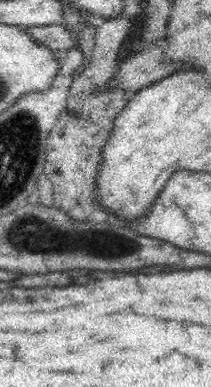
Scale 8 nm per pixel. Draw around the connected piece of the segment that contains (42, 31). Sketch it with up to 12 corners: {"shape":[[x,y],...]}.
{"shape":[[62,25],[20,27],[53,54],[75,45]]}

